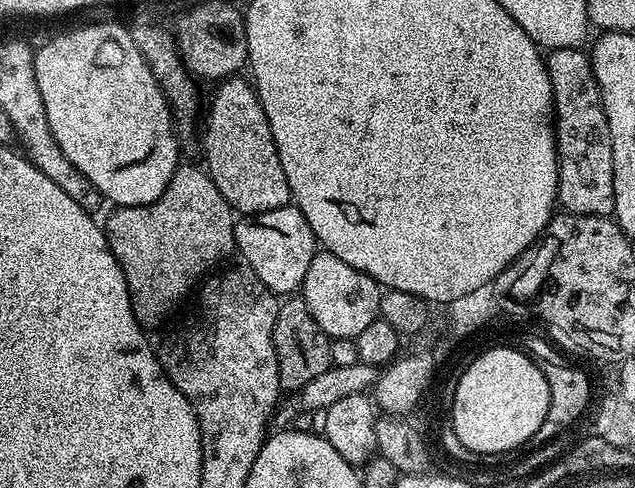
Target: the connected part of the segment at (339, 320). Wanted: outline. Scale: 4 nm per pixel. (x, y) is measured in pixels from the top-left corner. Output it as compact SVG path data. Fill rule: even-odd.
M318 250L317 256L307 268L307 277L303 277L299 288L299 297L311 309L311 317L327 333L330 340L356 339L371 321L381 314L381 297L383 288L367 273L351 269L347 261L339 261L330 251Z

